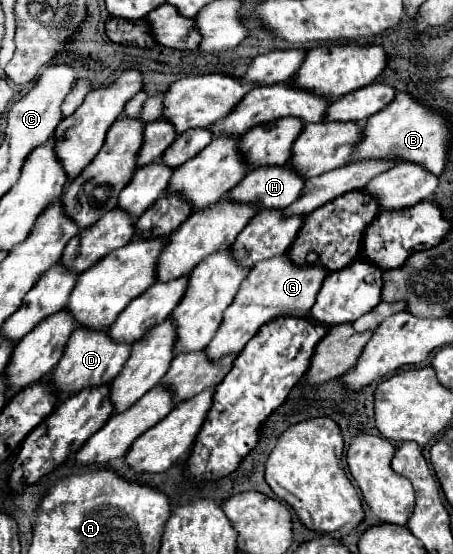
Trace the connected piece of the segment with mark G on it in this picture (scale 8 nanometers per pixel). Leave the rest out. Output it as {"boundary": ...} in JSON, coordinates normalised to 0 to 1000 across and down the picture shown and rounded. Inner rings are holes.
{"boundary":[[[625,458],[585,473],[572,473],[545,498],[550,502],[541,502],[536,513],[528,516],[510,552],[497,560],[492,581],[475,610],[453,628],[457,646],[475,653],[488,650],[492,643],[528,639],[541,628],[541,621],[572,599],[581,585],[620,570],[629,574],[678,570],[687,552],[695,549],[700,527],[713,513],[713,502],[722,498],[722,487],[713,487],[713,480],[651,480],[634,469],[634,458]]]}

